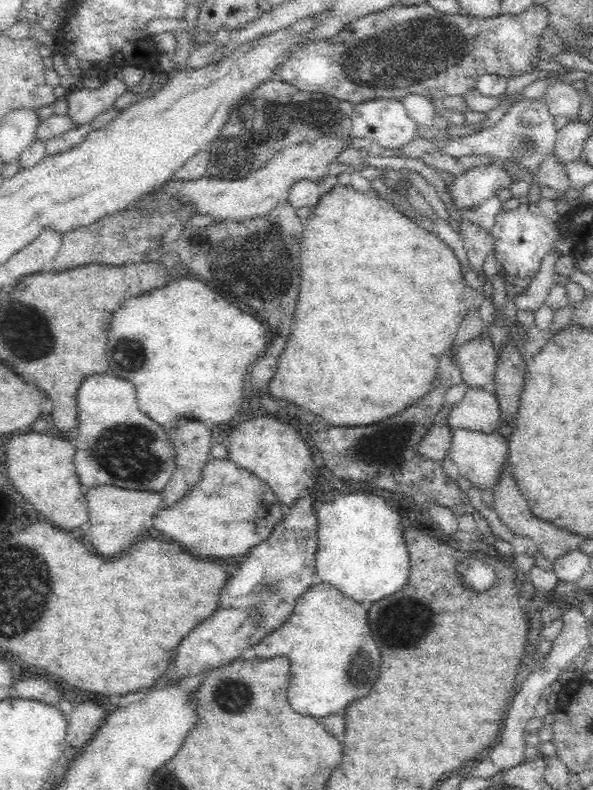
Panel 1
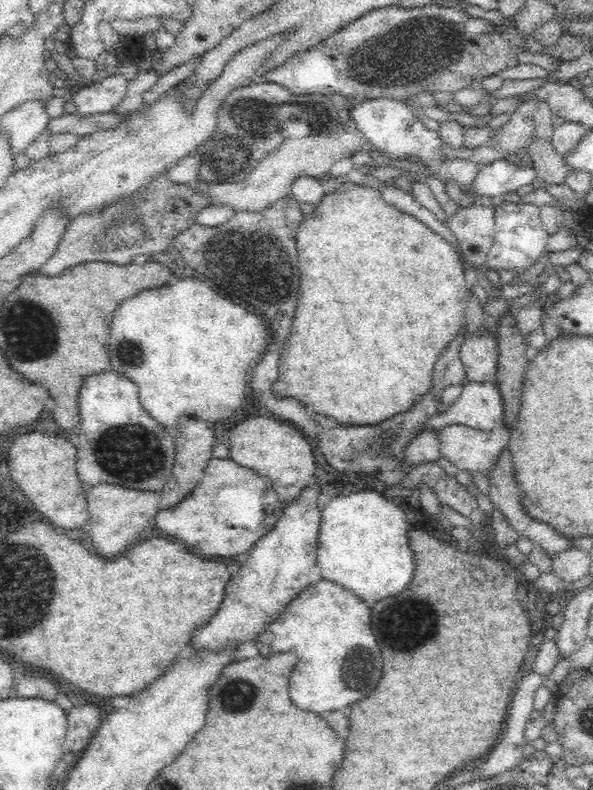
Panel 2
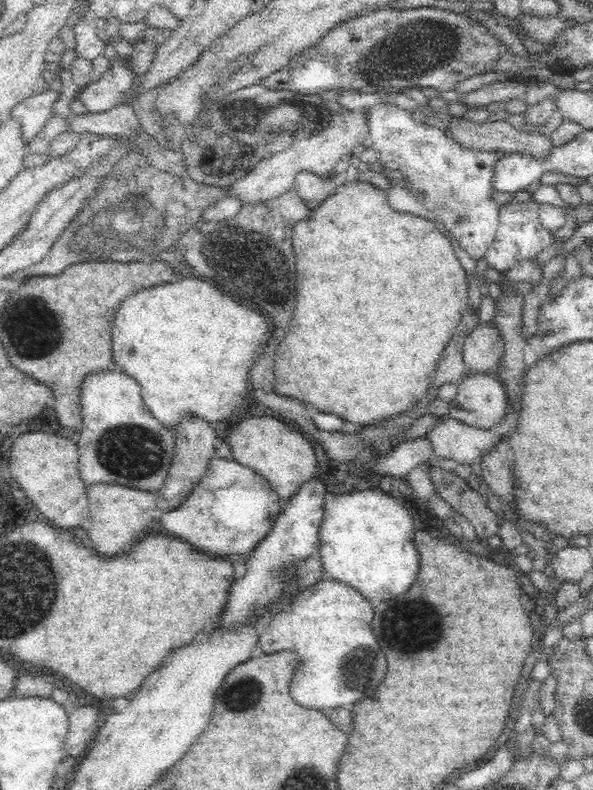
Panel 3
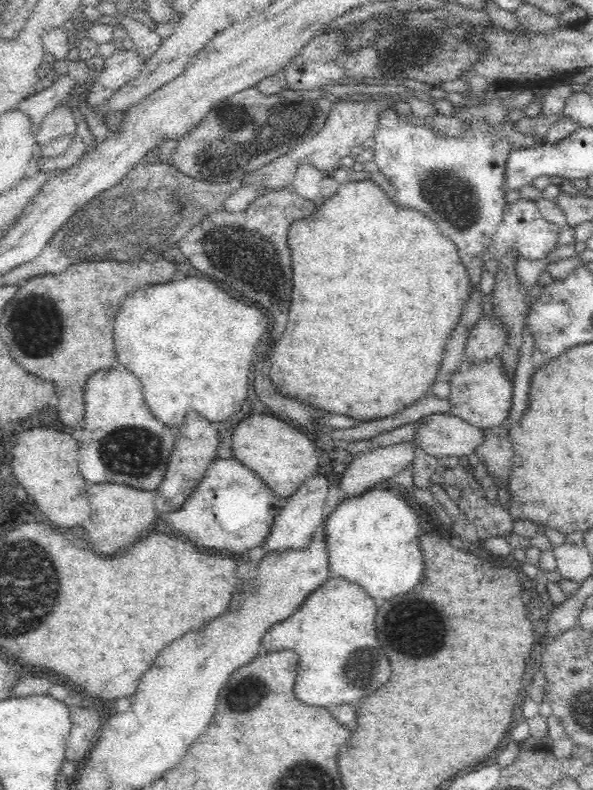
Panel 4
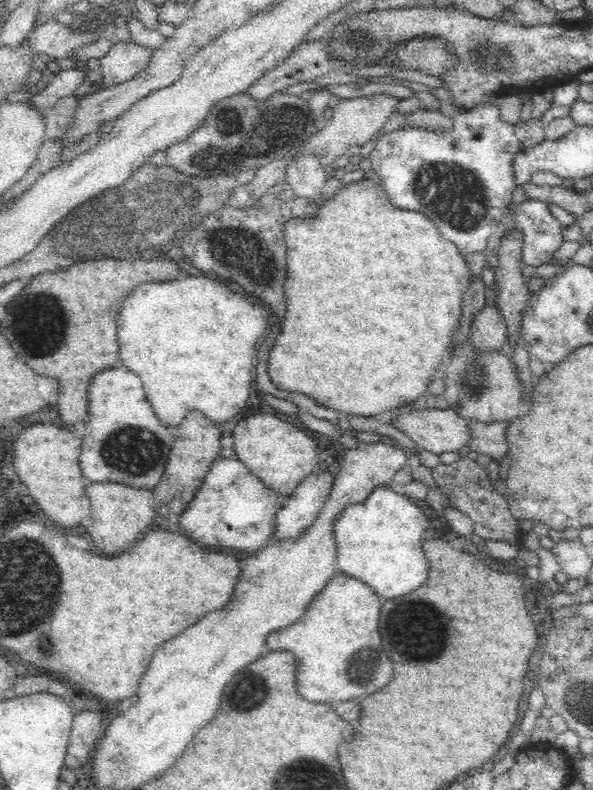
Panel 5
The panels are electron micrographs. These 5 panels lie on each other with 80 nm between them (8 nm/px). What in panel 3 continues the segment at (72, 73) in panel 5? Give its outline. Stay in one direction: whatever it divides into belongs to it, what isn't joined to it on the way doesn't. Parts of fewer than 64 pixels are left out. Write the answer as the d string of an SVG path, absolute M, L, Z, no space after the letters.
M46 90L41 94L25 98L19 105L14 106L9 115L18 117L22 121L24 137L31 141L33 136L43 129L54 108L54 102L61 96L60 92Z

